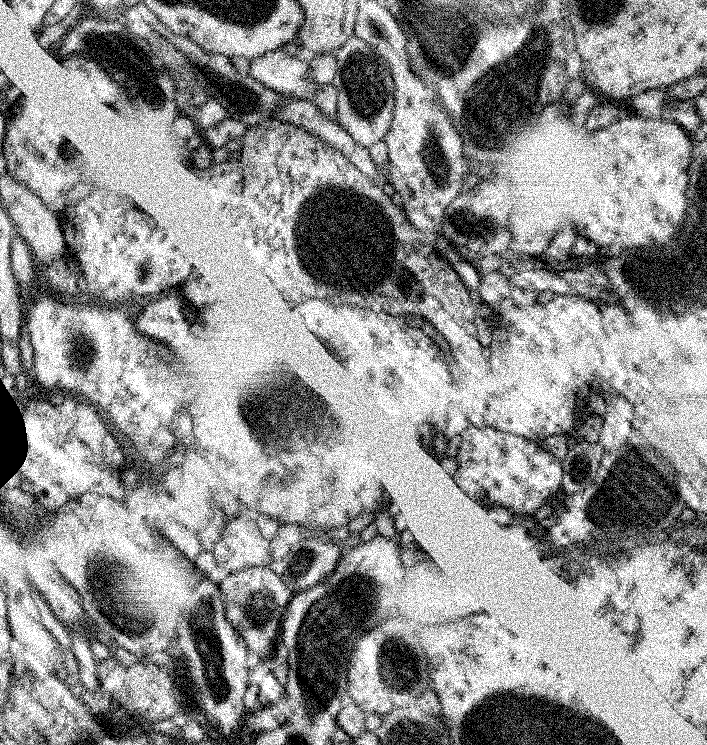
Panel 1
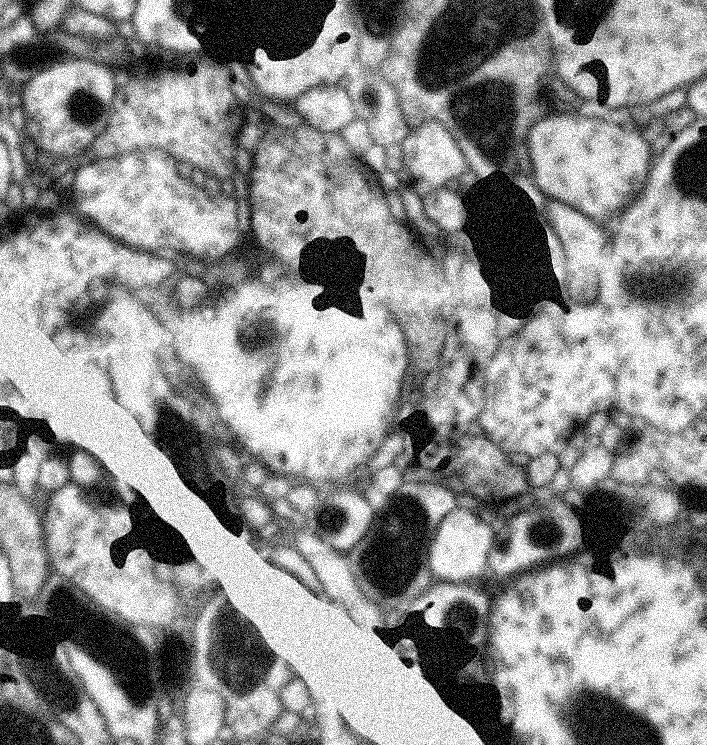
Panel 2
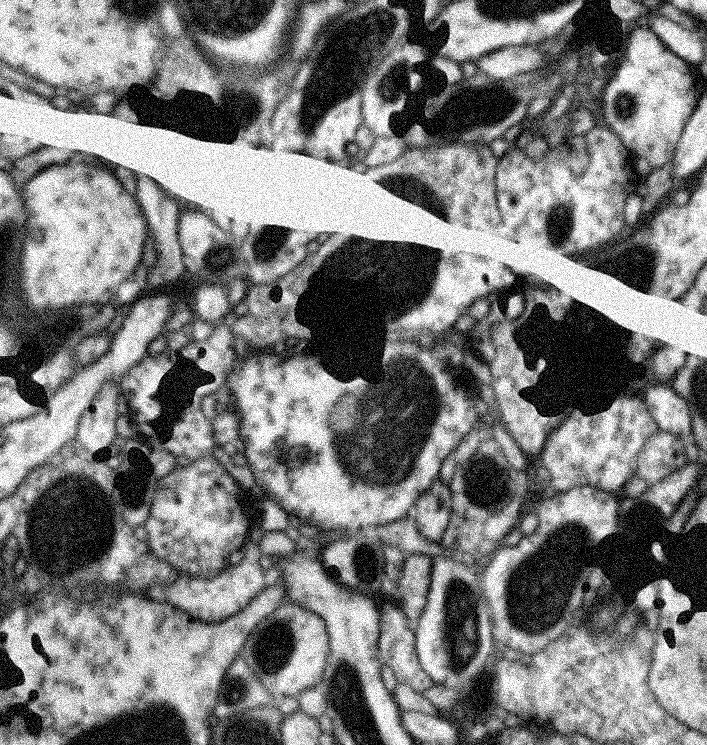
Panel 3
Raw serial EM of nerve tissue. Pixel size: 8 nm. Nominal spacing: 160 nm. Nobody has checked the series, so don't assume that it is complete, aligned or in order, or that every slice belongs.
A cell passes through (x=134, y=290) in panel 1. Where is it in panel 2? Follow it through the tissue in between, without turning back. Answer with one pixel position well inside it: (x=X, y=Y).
(x=135, y=195)

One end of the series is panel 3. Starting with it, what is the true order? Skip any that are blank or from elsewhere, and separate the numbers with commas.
3, 1, 2

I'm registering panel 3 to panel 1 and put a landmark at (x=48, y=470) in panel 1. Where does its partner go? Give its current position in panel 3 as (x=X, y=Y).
(x=625, y=460)

